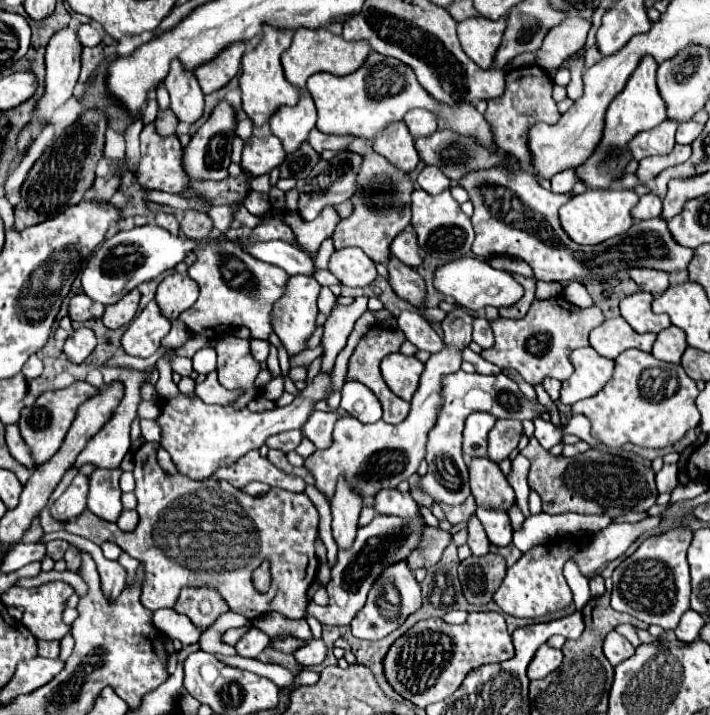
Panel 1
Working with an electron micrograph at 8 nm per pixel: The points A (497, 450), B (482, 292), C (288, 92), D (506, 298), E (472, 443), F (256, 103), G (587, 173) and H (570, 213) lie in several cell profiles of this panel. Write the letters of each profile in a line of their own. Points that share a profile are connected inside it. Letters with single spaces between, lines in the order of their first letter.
A
B D
C F
E
G
H

